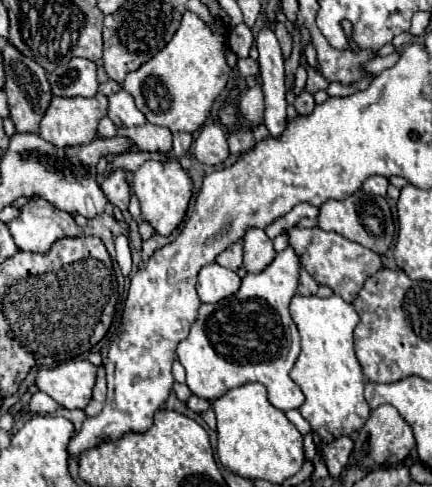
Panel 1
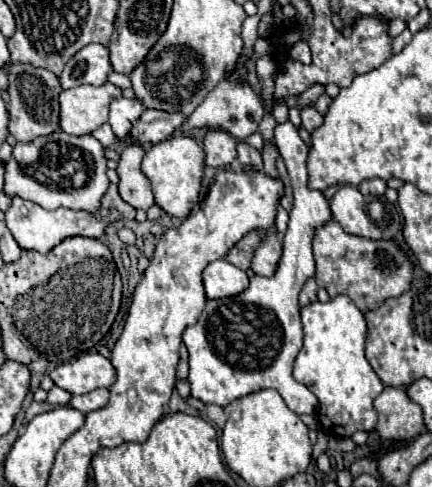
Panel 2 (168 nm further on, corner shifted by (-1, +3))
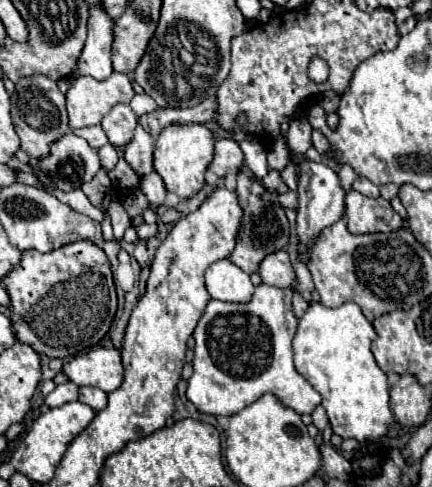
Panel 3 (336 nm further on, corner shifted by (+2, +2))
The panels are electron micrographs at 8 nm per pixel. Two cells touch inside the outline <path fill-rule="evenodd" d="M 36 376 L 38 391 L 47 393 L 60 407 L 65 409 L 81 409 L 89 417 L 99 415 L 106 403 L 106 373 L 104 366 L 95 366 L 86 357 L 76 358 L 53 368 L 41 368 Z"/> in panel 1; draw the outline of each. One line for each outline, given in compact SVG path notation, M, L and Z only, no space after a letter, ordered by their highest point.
M86 357L76 358L53 368L41 368L36 376L38 391L47 393L65 409L85 408L91 401L98 367Z
M99 366L98 376L92 390L91 401L89 401L89 404L82 410L89 417L99 415L101 410L103 410L103 406L105 406L106 393L108 390L108 387L106 387L105 374L104 366Z

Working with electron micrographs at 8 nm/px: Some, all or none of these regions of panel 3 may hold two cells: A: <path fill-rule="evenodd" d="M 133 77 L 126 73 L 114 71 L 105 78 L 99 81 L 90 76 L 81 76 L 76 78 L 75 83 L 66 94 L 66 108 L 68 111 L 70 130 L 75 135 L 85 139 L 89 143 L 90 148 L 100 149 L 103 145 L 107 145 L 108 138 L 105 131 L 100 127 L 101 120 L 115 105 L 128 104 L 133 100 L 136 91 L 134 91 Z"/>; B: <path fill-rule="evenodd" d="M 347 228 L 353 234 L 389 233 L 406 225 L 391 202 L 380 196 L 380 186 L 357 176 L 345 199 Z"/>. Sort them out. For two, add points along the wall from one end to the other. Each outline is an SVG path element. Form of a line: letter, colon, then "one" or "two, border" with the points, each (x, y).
A: two, border (99, 125), (82, 126), (72, 130)
B: two, border (352, 190), (370, 197), (379, 196)

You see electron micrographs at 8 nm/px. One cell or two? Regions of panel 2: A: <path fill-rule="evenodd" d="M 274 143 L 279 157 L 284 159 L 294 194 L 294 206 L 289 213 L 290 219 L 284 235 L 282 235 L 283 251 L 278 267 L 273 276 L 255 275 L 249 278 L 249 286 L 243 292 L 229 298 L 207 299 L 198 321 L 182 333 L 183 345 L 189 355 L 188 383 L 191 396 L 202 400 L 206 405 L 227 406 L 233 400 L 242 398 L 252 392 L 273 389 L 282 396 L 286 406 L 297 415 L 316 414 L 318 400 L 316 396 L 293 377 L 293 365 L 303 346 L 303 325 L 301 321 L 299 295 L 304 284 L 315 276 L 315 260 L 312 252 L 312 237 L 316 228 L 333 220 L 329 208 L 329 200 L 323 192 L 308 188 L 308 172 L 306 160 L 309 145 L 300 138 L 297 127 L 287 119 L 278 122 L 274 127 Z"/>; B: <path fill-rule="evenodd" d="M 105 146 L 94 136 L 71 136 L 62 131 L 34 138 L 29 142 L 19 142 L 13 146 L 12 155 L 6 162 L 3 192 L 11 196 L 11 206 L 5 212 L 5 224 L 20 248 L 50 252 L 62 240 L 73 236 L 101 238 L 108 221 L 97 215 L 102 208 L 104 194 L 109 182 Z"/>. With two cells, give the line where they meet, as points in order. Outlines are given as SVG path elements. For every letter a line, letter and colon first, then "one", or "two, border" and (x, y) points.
A: one
B: two, border (12, 197), (17, 195), (50, 210), (61, 206), (96, 215)

